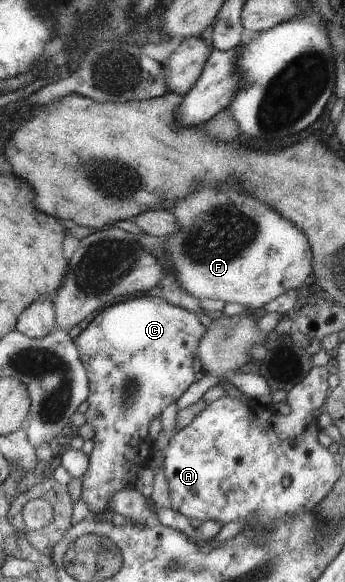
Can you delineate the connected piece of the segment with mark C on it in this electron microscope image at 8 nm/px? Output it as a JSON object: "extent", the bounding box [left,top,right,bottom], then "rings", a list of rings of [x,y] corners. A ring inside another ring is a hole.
{"extent":[75,295,206,517],"rings":[[[140,295],[100,309],[92,323],[75,339],[89,379],[89,407],[84,417],[96,431],[89,466],[81,477],[81,499],[90,509],[90,516],[95,517],[111,509],[110,497],[114,493],[126,488],[134,489],[138,472],[148,464],[153,454],[153,442],[148,439],[151,421],[160,418],[168,405],[176,402],[192,383],[204,377],[206,371],[198,355],[198,345],[206,329],[195,313],[162,299]]]}

